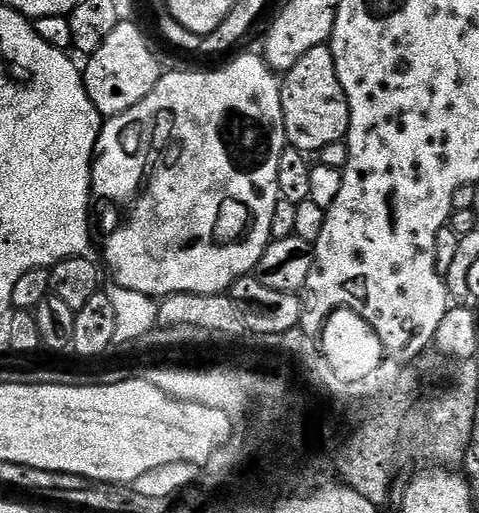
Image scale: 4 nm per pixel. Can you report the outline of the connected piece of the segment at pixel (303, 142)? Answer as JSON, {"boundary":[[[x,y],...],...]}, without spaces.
{"boundary":[[[330,45],[305,52],[305,56],[301,56],[301,60],[297,60],[297,64],[293,64],[293,68],[282,75],[281,108],[287,141],[298,150],[318,152],[329,144],[346,139],[351,123],[349,100],[345,96],[345,88],[341,88],[341,80],[337,80],[337,64],[333,60]]]}

